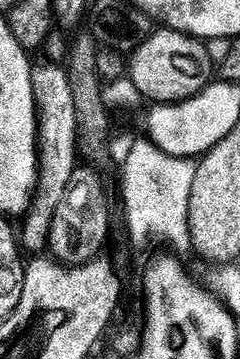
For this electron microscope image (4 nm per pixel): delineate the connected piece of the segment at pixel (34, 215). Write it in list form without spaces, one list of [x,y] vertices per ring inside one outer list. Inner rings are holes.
[[[36,63],[32,74],[32,91],[35,92],[38,115],[38,188],[21,230],[39,230],[39,238],[31,238],[31,246],[27,250],[28,253],[39,254],[44,251],[43,248],[48,247],[52,235],[51,220],[54,219],[59,203],[66,195],[71,176],[77,169],[79,128],[70,78],[61,64]]]

